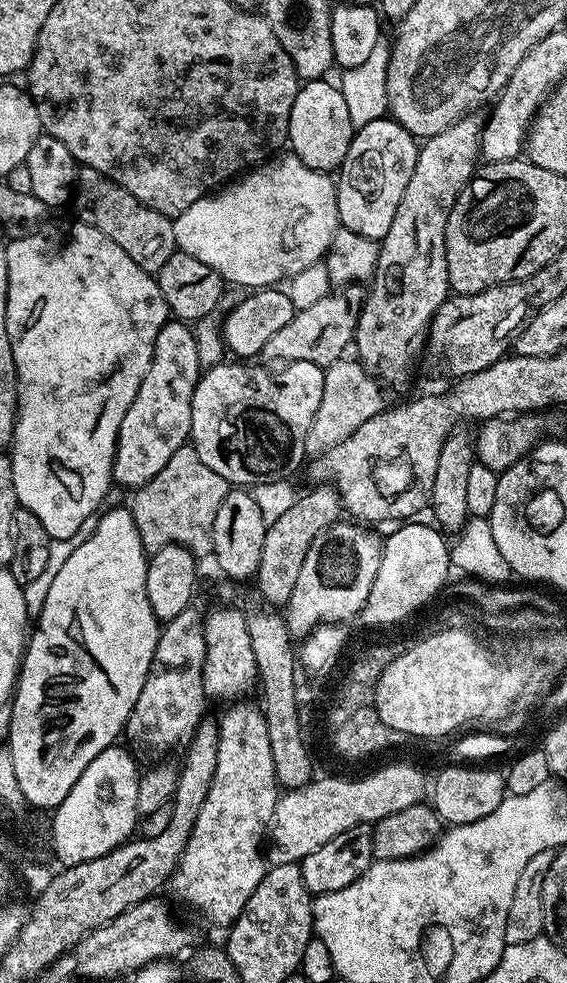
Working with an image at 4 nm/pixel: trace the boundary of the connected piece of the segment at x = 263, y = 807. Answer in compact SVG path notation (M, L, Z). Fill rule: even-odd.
M236 702L224 712L224 717L219 717L220 733L218 734L218 766L214 770L214 782L210 782L210 794L206 794L206 802L202 802L202 810L198 813L198 822L194 822L194 830L190 830L190 838L186 842L186 850L182 850L182 858L178 862L176 871L172 873L170 881L170 889L188 908L193 908L200 916L205 916L212 924L224 924L223 926L231 926L235 924L238 917L242 914L242 910L246 906L246 902L250 898L250 894L254 894L254 890L258 890L258 882L262 882L266 871L266 860L260 857L260 843L265 843L266 837L270 832L272 815L276 809L278 799L278 785L274 768L274 758L271 757L270 735L267 733L267 722L264 720L264 713L256 704L244 704L248 702Z

